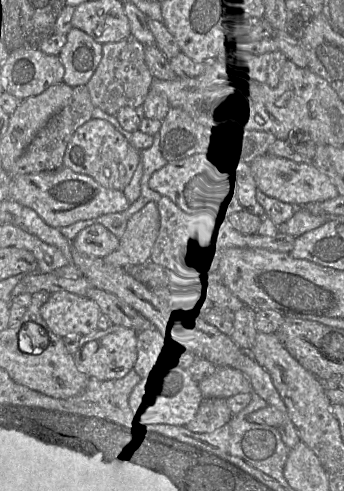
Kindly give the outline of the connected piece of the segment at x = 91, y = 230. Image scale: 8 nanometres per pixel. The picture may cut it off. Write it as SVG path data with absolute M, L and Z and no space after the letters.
M101 224L82 229L72 241L82 254L104 258L117 249L120 239Z

